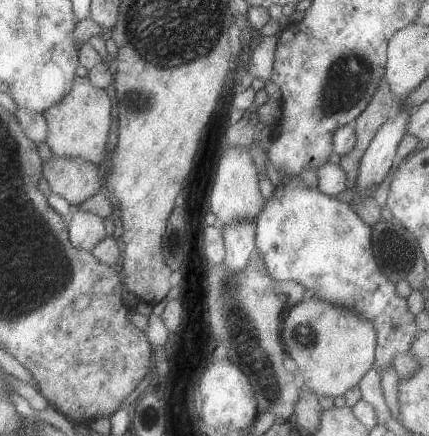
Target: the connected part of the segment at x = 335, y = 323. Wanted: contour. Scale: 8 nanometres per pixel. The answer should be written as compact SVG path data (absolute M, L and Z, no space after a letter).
M308 294L305 299L290 309L284 321L281 337L286 352L294 357L298 367L296 375L301 386L312 390L318 397L326 395L336 399L344 396L351 387L357 386L360 379L372 367L376 367L376 349L378 347L375 325L356 310L339 306Z

